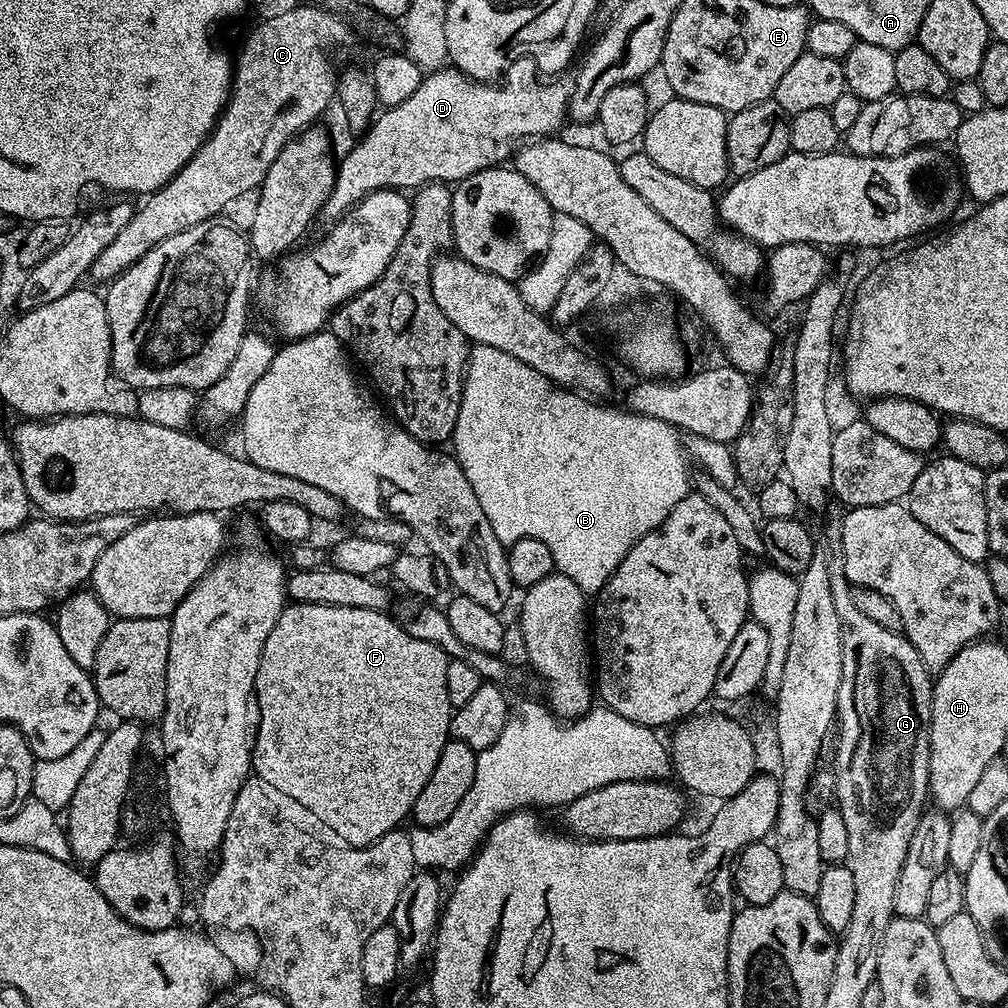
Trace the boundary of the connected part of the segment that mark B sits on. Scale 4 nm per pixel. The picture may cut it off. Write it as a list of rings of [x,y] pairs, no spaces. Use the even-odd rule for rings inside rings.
[[[477,344],[471,349],[468,357],[468,368],[464,372],[464,396],[460,400],[458,422],[452,431],[451,447],[454,446],[456,461],[462,466],[466,474],[466,482],[474,486],[474,494],[482,511],[486,514],[494,534],[506,546],[511,546],[520,540],[520,532],[530,538],[538,538],[538,542],[546,542],[550,546],[550,554],[554,554],[555,571],[570,578],[586,594],[595,594],[606,586],[606,582],[614,574],[614,570],[626,558],[626,554],[643,536],[654,531],[682,502],[682,498],[689,495],[690,476],[684,473],[684,448],[680,445],[681,433],[672,425],[662,422],[658,418],[637,416],[627,410],[619,412],[616,408],[603,408],[603,403],[593,402],[589,397],[575,391],[565,390],[543,376],[538,370],[526,366],[518,358],[486,344]]]

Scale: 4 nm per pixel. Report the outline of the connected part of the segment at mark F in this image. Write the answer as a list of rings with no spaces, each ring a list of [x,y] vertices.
[[[289,603],[284,613],[274,622],[274,630],[270,630],[270,638],[266,638],[266,646],[262,650],[262,662],[258,666],[256,686],[254,689],[255,707],[260,707],[260,729],[255,729],[252,744],[252,772],[262,782],[270,782],[270,786],[282,790],[294,802],[302,802],[306,810],[316,815],[316,819],[338,838],[342,838],[355,848],[363,848],[374,843],[387,832],[397,831],[405,819],[409,819],[418,794],[422,794],[422,786],[434,774],[434,766],[438,766],[438,758],[442,746],[450,738],[452,730],[453,707],[450,694],[446,694],[446,666],[449,656],[438,646],[430,642],[422,642],[422,638],[414,638],[399,623],[391,620],[388,612],[374,610],[358,610],[354,606],[326,606],[325,604]]]

